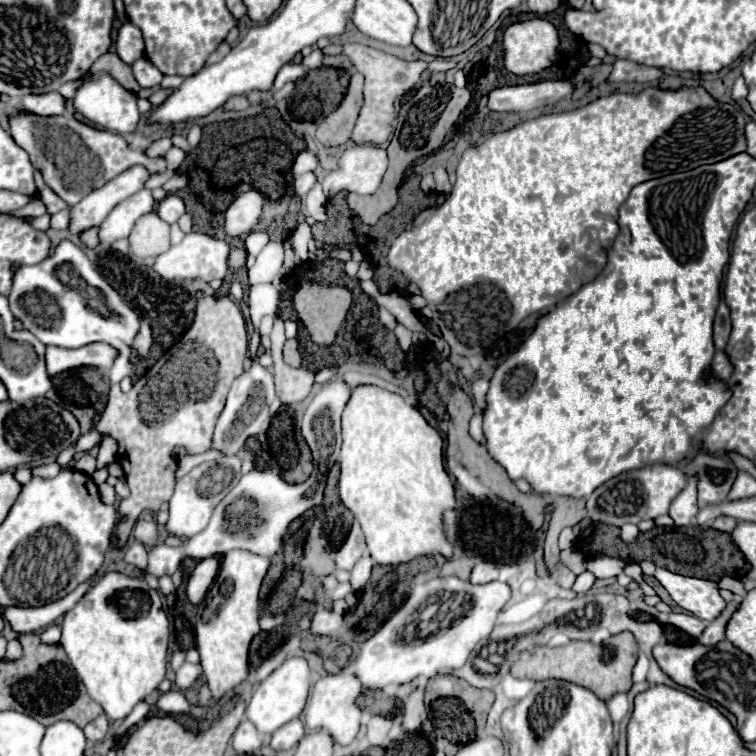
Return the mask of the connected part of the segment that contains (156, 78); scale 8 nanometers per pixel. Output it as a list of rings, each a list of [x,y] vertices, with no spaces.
[[[146,58],[136,60],[132,64],[132,72],[134,72],[134,78],[138,80],[138,84],[142,88],[158,86],[162,80],[162,72],[158,72],[158,68],[154,68],[154,64],[150,64],[150,60],[146,60]]]

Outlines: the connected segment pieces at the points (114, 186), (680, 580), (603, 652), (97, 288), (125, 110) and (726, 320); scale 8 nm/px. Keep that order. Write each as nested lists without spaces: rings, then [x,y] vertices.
[[[134,166],[116,178],[112,178],[108,184],[104,184],[98,190],[92,190],[86,198],[82,198],[78,204],[70,208],[70,226],[68,230],[74,236],[80,236],[82,232],[98,226],[116,204],[120,204],[124,198],[132,196],[134,192],[142,190],[144,182],[150,178],[146,168]]]
[[[674,572],[662,574],[662,576],[670,578],[670,588],[668,586],[664,586],[664,588],[672,596],[672,600],[702,620],[712,622],[726,608],[726,602],[720,596],[716,582],[704,580],[704,578],[682,576],[682,574],[674,574]]]
[[[630,634],[634,642],[620,644],[622,636],[612,636],[610,644],[592,644],[592,642],[582,642],[582,640],[572,640],[564,646],[550,648],[550,646],[536,646],[532,650],[526,650],[520,654],[518,662],[512,668],[512,674],[516,678],[530,678],[530,680],[548,680],[548,678],[558,678],[566,682],[574,682],[578,686],[584,686],[592,690],[598,698],[608,700],[616,692],[628,692],[632,686],[632,666],[638,658],[638,644],[636,638]]]
[[[62,240],[48,258],[38,264],[12,264],[12,292],[8,296],[10,310],[26,330],[30,330],[46,346],[80,348],[90,342],[108,342],[118,346],[118,360],[112,366],[110,380],[120,382],[134,372],[128,362],[130,344],[138,332],[138,314],[122,300],[122,296],[100,276],[86,252]]]
[[[88,72],[86,76],[88,76],[88,80],[76,92],[76,98],[74,98],[76,112],[80,112],[86,120],[90,120],[98,128],[118,132],[118,134],[134,132],[138,128],[138,122],[140,122],[140,112],[136,106],[136,94],[124,90],[110,74],[90,74]]]
[[[720,302],[716,318],[714,318],[714,346],[716,350],[724,350],[726,340],[730,336],[730,316],[724,302]]]

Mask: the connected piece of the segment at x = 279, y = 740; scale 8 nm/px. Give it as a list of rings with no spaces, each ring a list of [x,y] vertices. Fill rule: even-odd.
[[[290,720],[288,724],[284,724],[282,728],[278,728],[272,734],[270,740],[270,748],[274,750],[288,750],[292,748],[296,742],[300,742],[300,738],[304,736],[304,726],[300,720]]]

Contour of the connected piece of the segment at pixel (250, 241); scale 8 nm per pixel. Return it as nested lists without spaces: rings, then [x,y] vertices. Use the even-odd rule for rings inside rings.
[[[250,232],[244,240],[244,246],[246,246],[246,252],[248,256],[258,256],[258,252],[264,248],[264,244],[268,242],[268,234],[266,232]]]

